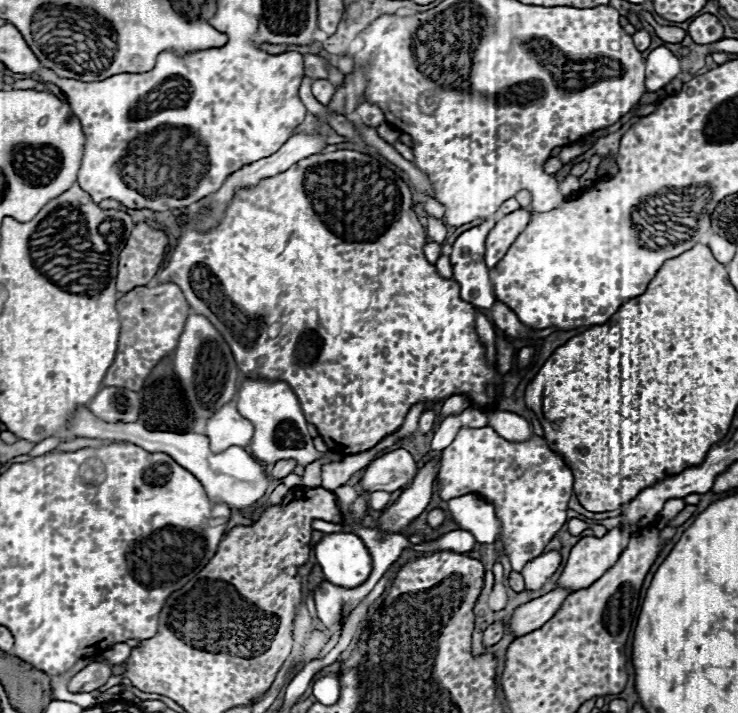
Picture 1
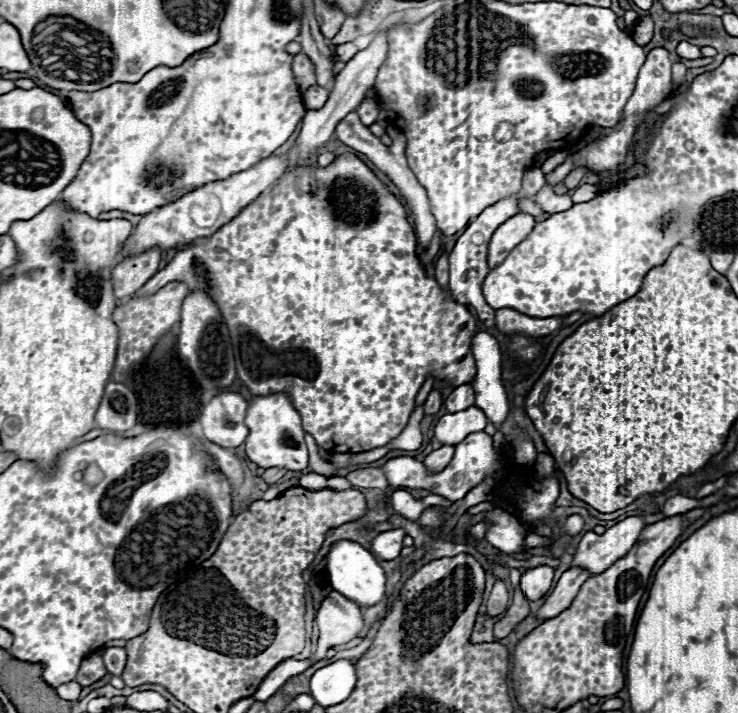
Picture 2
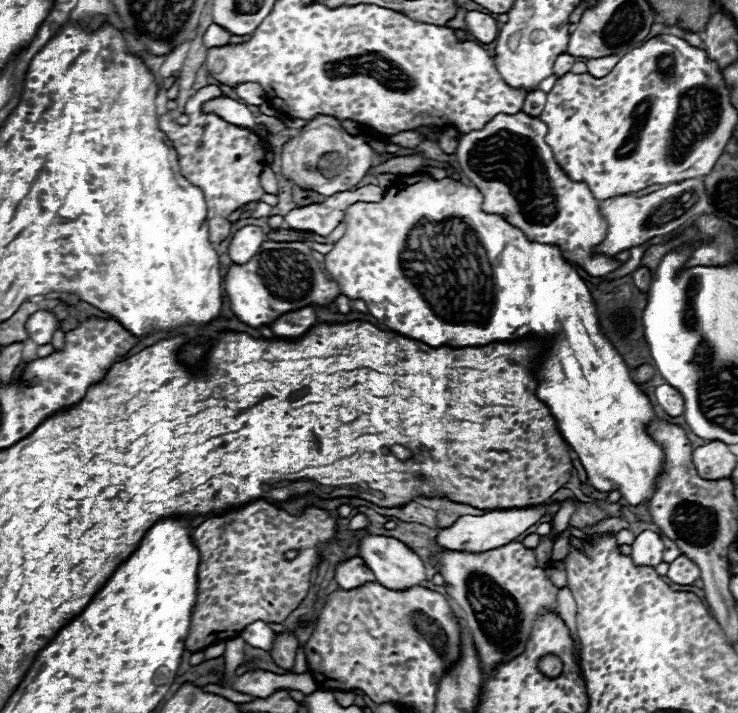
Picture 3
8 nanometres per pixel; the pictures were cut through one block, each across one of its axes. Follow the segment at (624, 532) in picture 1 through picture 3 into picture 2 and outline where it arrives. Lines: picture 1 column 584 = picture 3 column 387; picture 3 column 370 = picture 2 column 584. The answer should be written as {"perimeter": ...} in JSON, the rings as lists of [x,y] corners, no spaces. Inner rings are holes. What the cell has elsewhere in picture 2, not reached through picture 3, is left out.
{"perimeter":[[[630,516],[612,528],[608,528],[604,534],[586,532],[576,548],[572,566],[578,566],[586,572],[602,574],[608,570],[620,556],[624,556],[632,544],[636,544],[636,538],[646,528],[642,516]]]}

